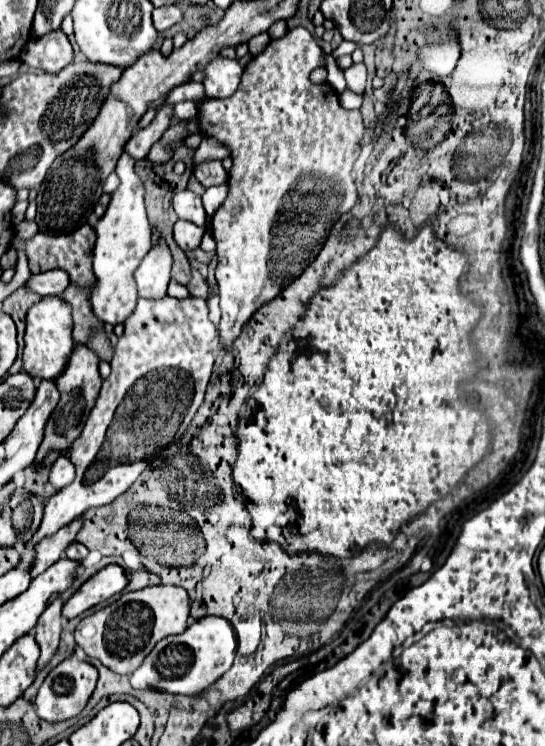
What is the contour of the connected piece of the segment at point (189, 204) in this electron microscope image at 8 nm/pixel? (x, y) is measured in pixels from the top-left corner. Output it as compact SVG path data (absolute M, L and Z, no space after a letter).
M191 190L177 192L173 198L173 208L181 220L193 222L197 226L207 224L207 216L205 216L205 208L201 204L201 196L193 194Z

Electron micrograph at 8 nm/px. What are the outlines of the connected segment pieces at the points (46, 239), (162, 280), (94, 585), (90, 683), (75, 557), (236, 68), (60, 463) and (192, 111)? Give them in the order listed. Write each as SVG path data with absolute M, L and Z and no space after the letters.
M89 224L81 226L77 232L71 232L69 236L45 236L37 234L31 240L27 240L27 258L29 258L29 268L33 274L51 270L51 268L63 268L69 272L71 282L79 286L91 286L93 284L93 270L91 270L91 260L93 260L93 228Z
M163 238L157 240L153 250L145 256L141 266L135 272L135 282L141 298L161 298L167 292L171 280L173 256Z
M109 564L97 574L93 574L85 584L81 584L81 588L65 602L63 616L67 620L77 618L91 606L97 606L103 600L119 594L125 586L127 586L127 576L123 568L117 564Z
M77 656L63 660L57 668L53 668L47 674L47 678L43 680L43 684L37 692L37 698L35 698L37 716L47 722L61 722L61 720L75 718L87 706L87 702L97 686L97 678L99 678L99 672L89 662L81 662L81 660L77 660Z
M73 542L73 544L67 548L67 558L73 560L73 562L83 562L83 560L87 558L87 552L89 552L89 550L87 550L83 544Z
M217 56L217 60L213 60L213 64L209 64L209 68L205 68L207 78L205 78L203 86L205 86L207 98L231 96L241 82L241 74L243 74L243 66L237 60Z
M61 454L61 456L57 458L57 462L53 464L53 468L51 468L49 480L51 480L51 484L53 484L55 490L61 490L61 488L65 488L73 478L75 478L75 466L71 464L71 460L69 460L65 454Z
M179 102L175 106L175 118L181 118L181 120L191 120L197 116L197 106L195 102Z

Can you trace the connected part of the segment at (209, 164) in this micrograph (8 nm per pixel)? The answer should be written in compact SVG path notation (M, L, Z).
M205 160L193 166L195 178L205 186L215 186L215 184L225 184L227 182L227 172L221 164L221 160Z

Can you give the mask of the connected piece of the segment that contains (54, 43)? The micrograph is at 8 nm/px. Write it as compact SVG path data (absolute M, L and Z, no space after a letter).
M59 30L41 36L37 42L29 42L21 52L21 62L43 68L45 72L59 72L73 60L73 48L67 36Z

